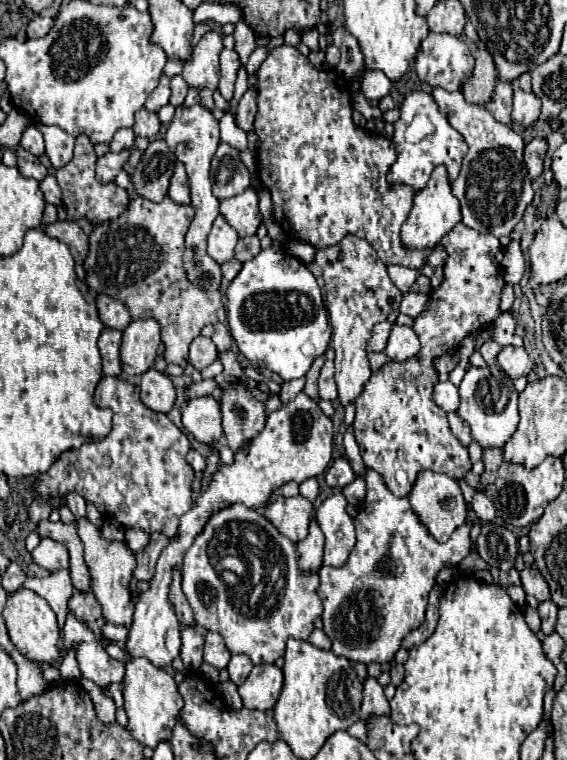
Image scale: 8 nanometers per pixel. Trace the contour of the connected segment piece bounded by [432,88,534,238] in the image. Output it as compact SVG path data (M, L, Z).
M434 88L432 98L436 100L440 112L444 112L448 122L464 136L470 148L462 160L458 178L452 182L452 194L460 202L460 222L482 234L492 234L498 238L508 236L522 220L526 206L534 198L534 190L526 174L526 164L522 160L522 136L510 126L496 122L486 106L468 104L460 90L446 92L444 88Z

